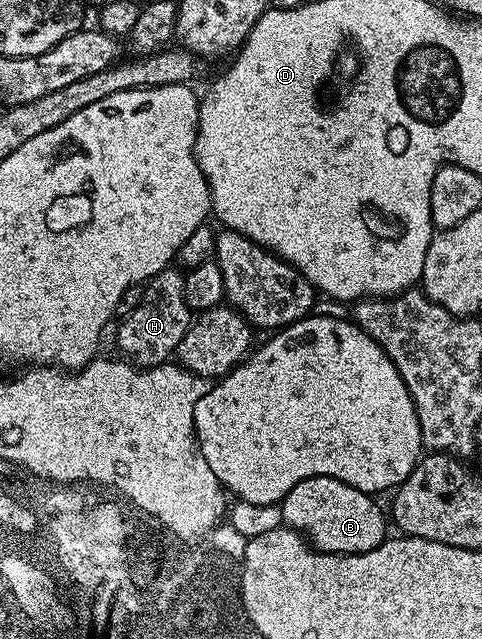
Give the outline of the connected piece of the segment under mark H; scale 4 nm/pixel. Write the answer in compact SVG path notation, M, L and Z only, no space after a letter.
M175 266L161 270L153 279L146 281L137 308L118 321L119 348L132 365L140 369L157 368L176 355L181 338L185 338L193 319L191 308L183 297L183 277L184 273Z

